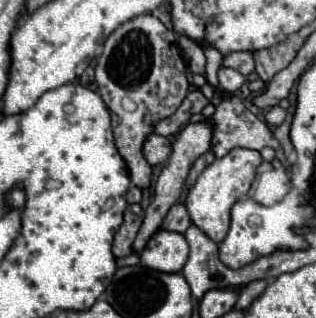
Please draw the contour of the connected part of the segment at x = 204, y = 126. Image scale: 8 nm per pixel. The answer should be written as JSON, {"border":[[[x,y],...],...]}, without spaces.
{"border":[[[211,121],[189,123],[189,125],[185,125],[185,127],[179,131],[177,139],[173,141],[171,157],[169,157],[167,165],[163,167],[161,175],[157,177],[157,183],[155,183],[155,199],[153,199],[153,203],[147,207],[147,211],[145,211],[145,221],[143,221],[141,229],[139,229],[139,237],[135,239],[135,251],[137,251],[137,253],[141,253],[143,247],[145,247],[145,243],[149,241],[149,237],[151,237],[155,231],[159,231],[163,217],[165,217],[167,211],[173,207],[173,203],[177,203],[177,199],[181,197],[181,193],[183,193],[183,185],[185,185],[185,179],[187,179],[187,173],[189,173],[191,165],[195,163],[195,159],[211,149],[213,131],[215,131],[215,127],[213,127]]]}

